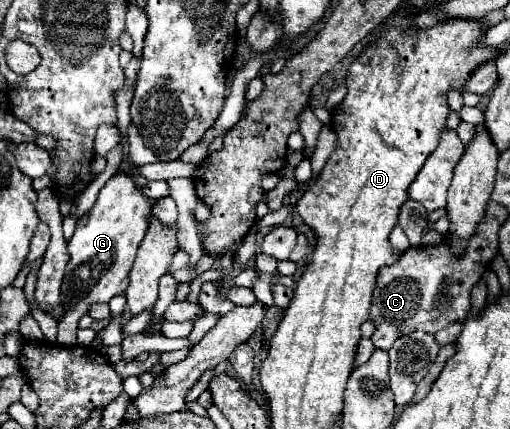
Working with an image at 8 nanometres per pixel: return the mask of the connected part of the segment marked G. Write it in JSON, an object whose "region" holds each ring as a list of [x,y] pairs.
{"region":[[[115,174],[99,190],[95,206],[79,218],[77,230],[69,240],[69,264],[63,278],[63,306],[65,316],[59,322],[57,344],[75,346],[75,328],[81,316],[87,314],[95,302],[109,302],[113,296],[123,294],[129,286],[129,270],[135,260],[135,250],[147,232],[151,218],[151,200],[143,194],[127,174]]]}

